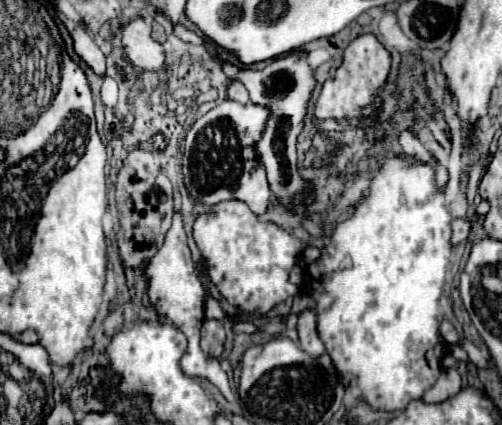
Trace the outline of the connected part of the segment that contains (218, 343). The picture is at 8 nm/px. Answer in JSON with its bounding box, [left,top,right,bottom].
[202,321,224,357]

